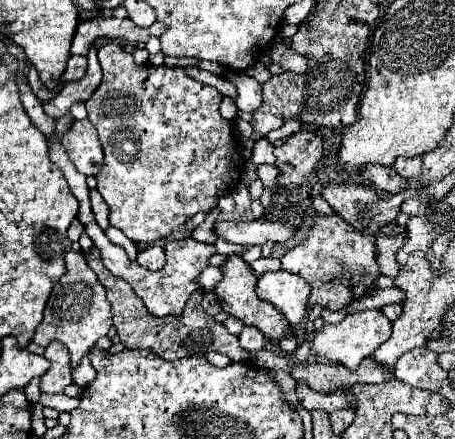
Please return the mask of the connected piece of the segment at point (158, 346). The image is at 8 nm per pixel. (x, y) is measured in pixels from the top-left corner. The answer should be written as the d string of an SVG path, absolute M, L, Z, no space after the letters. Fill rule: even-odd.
M93 247L91 251L85 253L87 265L95 271L97 279L103 283L105 291L107 291L107 299L111 303L111 313L113 313L113 321L117 325L117 337L119 341L127 347L127 349L151 349L155 351L159 357L163 357L165 361L177 361L183 357L191 357L191 355L205 355L209 351L219 351L223 355L227 355L231 361L249 361L251 355L249 351L245 351L239 345L239 339L235 335L231 335L229 331L225 331L223 325L219 325L213 317L209 317L203 307L201 307L201 295L203 289L197 289L189 301L183 307L183 313L179 317L173 319L173 315L169 317L153 317L147 309L141 297L137 297L137 293L131 291L131 285L127 281L123 281L121 277L111 275L103 263L101 263L101 253L97 251L97 247Z

